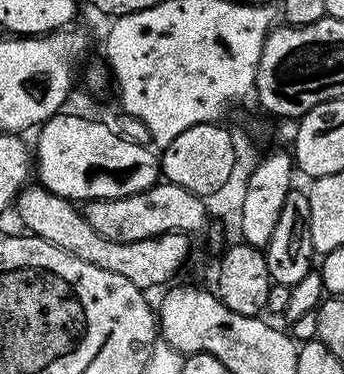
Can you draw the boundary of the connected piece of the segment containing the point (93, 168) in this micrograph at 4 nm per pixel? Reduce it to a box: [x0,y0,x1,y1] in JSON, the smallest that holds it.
[34,113,161,201]

